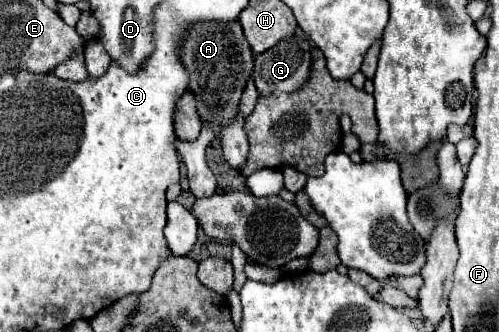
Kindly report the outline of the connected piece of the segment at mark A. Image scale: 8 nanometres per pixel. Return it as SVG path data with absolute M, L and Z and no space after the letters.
M217 21L209 25L193 25L193 29L189 29L181 45L181 63L189 73L189 89L197 99L197 111L201 121L207 121L215 129L223 129L237 117L239 111L243 113L243 117L247 117L253 111L259 97L259 92L251 79L253 51L245 41L239 21L233 21L233 25L217 25Z

